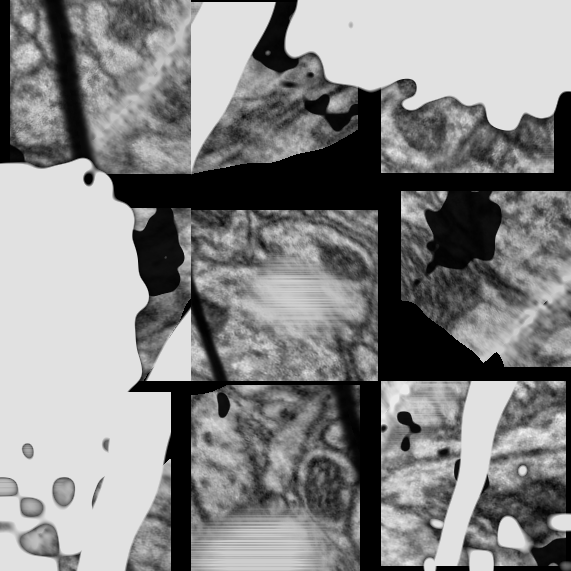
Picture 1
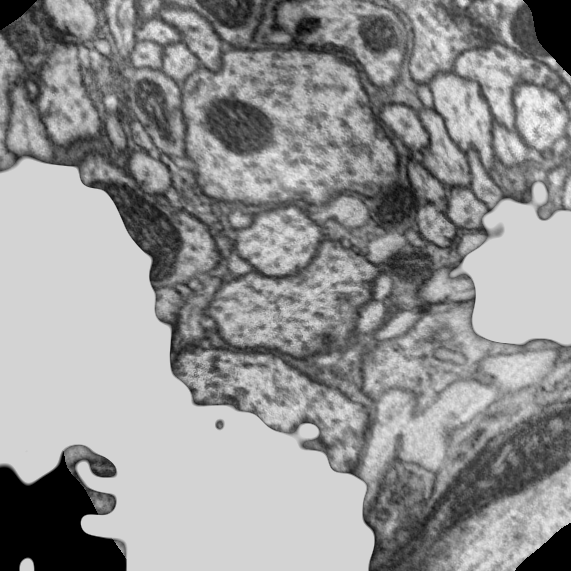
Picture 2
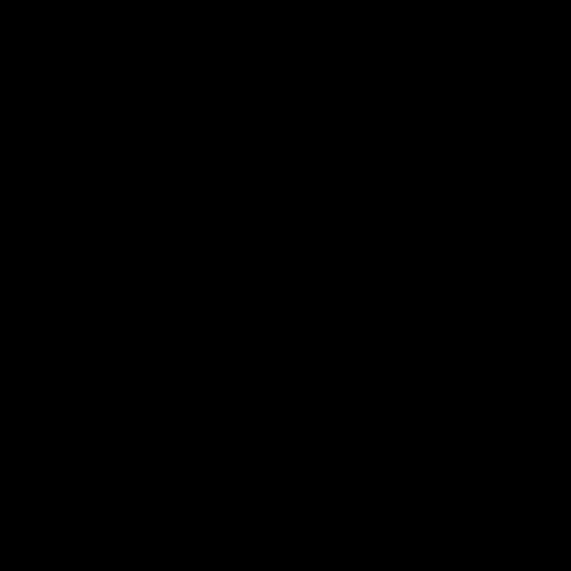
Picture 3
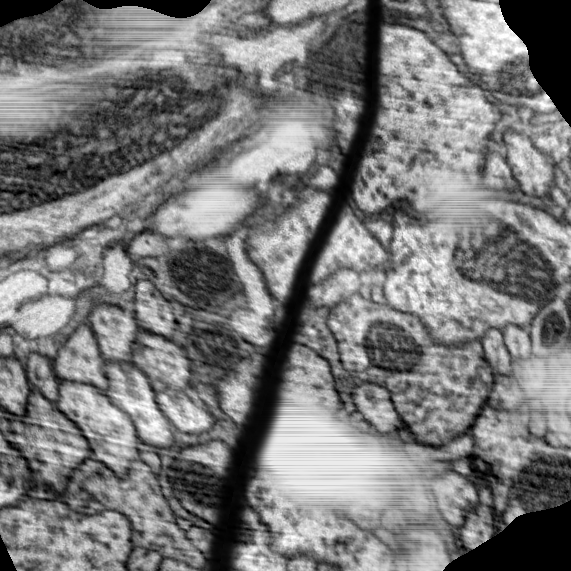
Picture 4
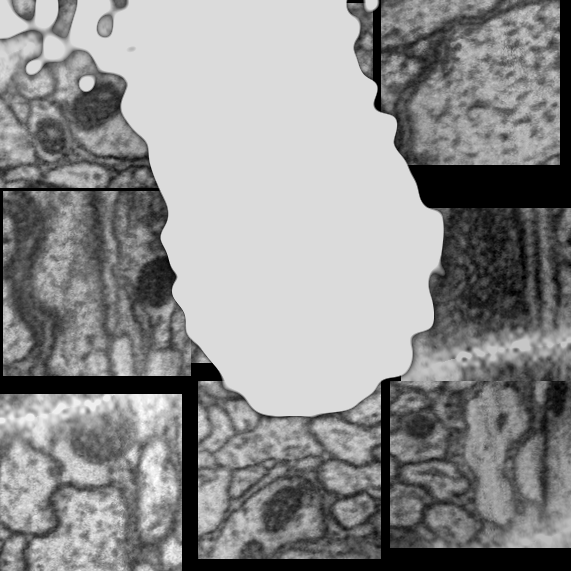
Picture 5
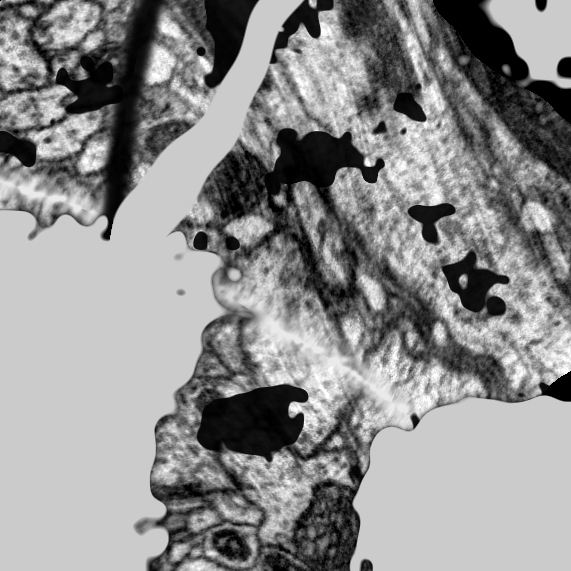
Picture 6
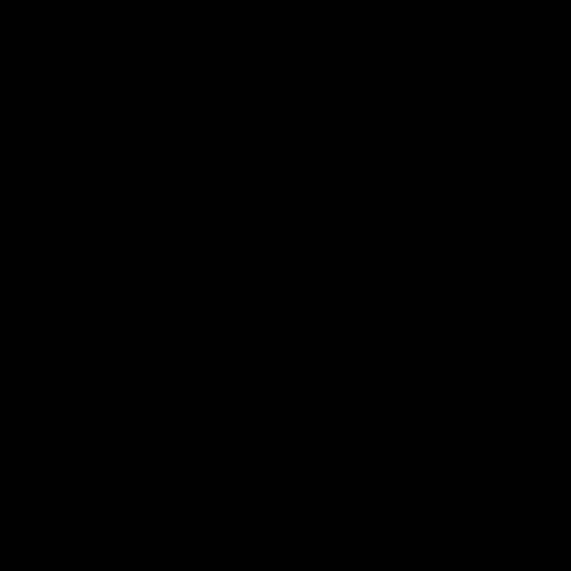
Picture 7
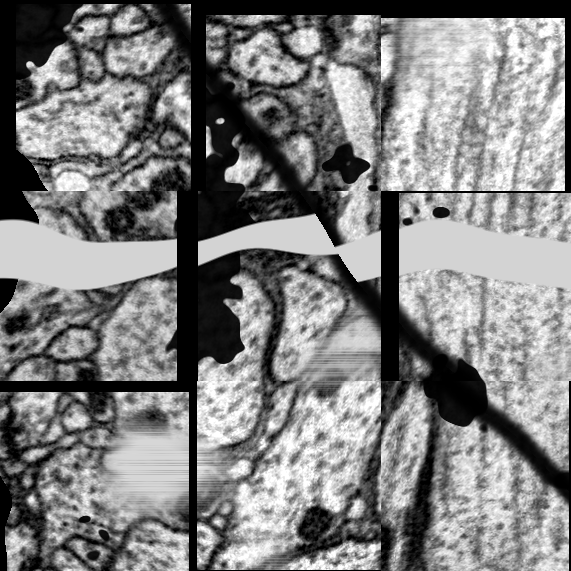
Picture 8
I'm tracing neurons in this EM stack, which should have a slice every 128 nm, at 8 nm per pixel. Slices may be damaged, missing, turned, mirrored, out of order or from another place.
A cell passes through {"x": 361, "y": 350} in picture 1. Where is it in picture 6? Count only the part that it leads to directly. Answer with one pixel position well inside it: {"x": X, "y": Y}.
{"x": 97, "y": 157}

